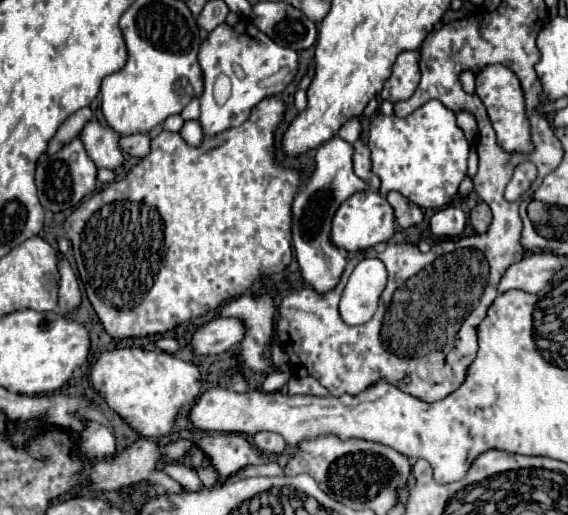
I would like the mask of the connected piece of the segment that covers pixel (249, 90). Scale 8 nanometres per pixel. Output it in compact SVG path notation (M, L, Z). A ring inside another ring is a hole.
M241 19L235 27L231 27L229 23L221 23L209 33L209 37L199 47L199 65L203 71L203 83L205 83L203 95L199 97L199 103L201 103L199 123L205 135L217 135L225 129L239 127L241 123L245 123L251 109L261 99L279 95L297 75L299 53L291 47L283 47L273 39L269 39L249 19ZM219 73L229 75L233 81L231 97L223 105L217 105L213 99L213 83Z

